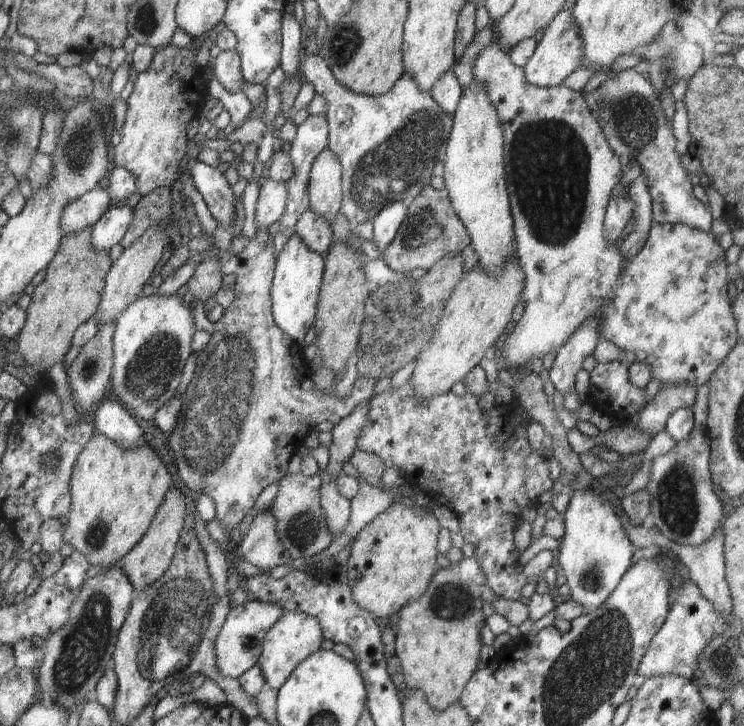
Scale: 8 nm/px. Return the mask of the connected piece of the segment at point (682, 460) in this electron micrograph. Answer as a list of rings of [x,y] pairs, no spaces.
[[[694,428],[688,438],[676,443],[676,448],[664,456],[654,458],[651,480],[646,487],[650,492],[650,524],[656,526],[668,540],[684,546],[698,547],[712,539],[719,530],[721,519],[727,514],[725,506],[712,490],[713,481],[710,473],[711,441],[706,428]]]

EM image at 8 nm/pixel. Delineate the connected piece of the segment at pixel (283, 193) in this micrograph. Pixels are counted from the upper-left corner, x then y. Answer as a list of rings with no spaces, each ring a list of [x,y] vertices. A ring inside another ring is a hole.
[[[260,178],[260,196],[256,204],[256,220],[254,225],[258,229],[268,230],[272,224],[278,222],[285,212],[287,191],[284,183],[271,179]]]

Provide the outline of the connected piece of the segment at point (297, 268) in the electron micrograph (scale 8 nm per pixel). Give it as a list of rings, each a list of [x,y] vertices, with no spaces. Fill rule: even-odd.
[[[294,234],[275,260],[271,285],[271,312],[276,326],[292,341],[301,344],[316,319],[317,303],[324,277],[325,260]]]

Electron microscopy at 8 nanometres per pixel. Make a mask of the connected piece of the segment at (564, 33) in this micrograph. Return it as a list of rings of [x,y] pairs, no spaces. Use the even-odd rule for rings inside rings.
[[[562,10],[546,28],[546,33],[540,43],[537,44],[534,55],[524,66],[525,80],[533,86],[544,89],[563,85],[565,79],[580,68],[582,58],[582,40],[574,20],[571,18],[571,12]]]

